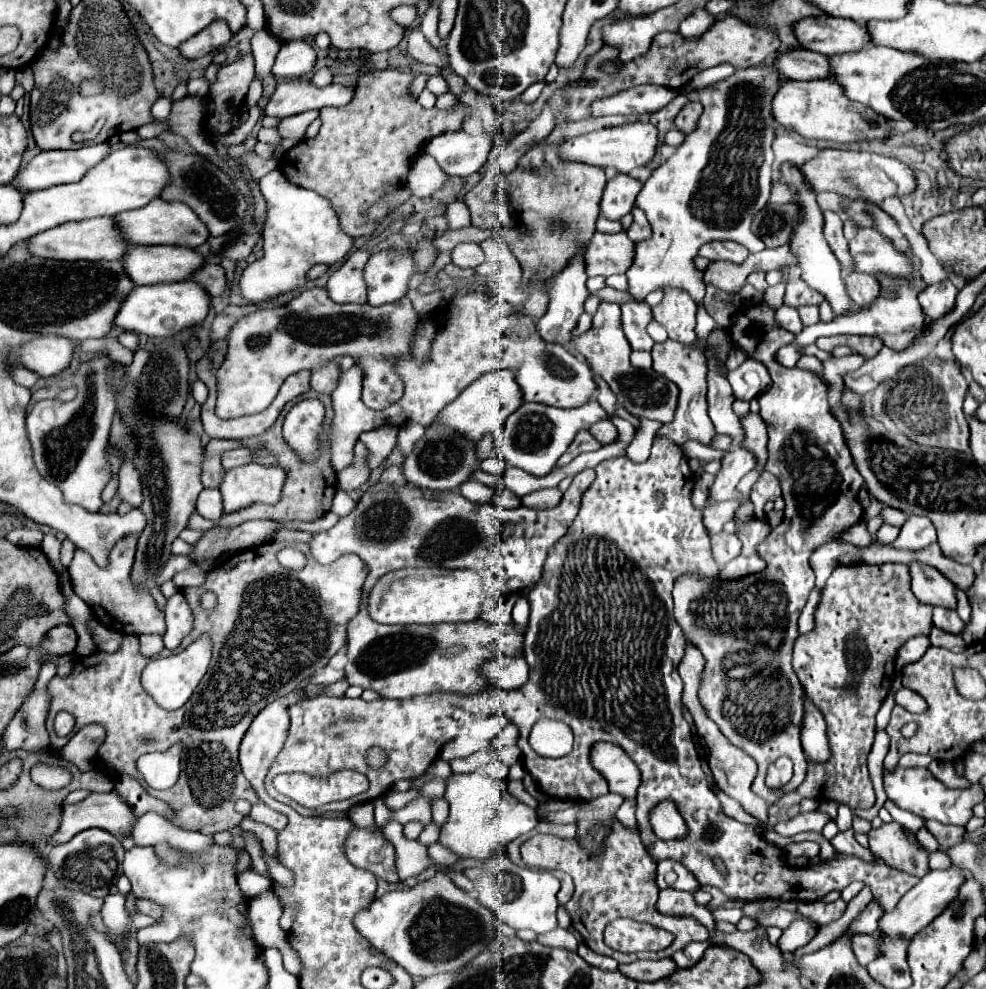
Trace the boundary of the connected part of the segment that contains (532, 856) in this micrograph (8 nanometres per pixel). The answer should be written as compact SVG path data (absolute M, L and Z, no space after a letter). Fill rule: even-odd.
M613 824L613 832L609 834L609 844L605 844L605 852L593 860L593 856L585 856L581 852L577 840L561 840L551 834L537 834L531 836L521 846L521 856L527 866L533 868L545 868L545 870L561 870L569 874L575 882L573 898L565 904L573 928L579 930L579 934L585 938L585 944L597 952L615 958L619 964L631 964L635 960L661 960L671 958L675 952L685 948L689 942L705 942L709 938L709 930L695 918L673 918L673 916L661 916L655 910L657 902L657 884L655 884L655 860L649 860L645 846L641 844L641 838L637 832L631 832L623 828L621 824ZM617 918L633 918L639 922L649 923L665 930L671 930L675 934L673 944L663 952L637 952L637 954L621 954L603 942L603 930L607 922Z

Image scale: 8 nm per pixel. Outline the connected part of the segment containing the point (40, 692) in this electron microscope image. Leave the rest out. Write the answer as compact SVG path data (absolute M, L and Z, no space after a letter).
M53 662L43 664L35 690L27 696L23 708L19 708L15 718L5 728L5 734L3 734L5 750L49 748L49 734L45 730L45 720L49 712L47 682L55 674L57 674L57 664Z

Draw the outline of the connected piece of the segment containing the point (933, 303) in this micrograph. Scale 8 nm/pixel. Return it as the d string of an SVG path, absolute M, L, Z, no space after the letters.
M945 280L945 288L929 286L925 292L921 292L921 308L925 308L925 314L931 320L937 320L953 310L955 296L957 296L957 288L953 286L951 280Z

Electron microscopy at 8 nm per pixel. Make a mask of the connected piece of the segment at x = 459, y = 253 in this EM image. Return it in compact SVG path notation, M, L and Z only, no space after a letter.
M461 244L453 250L453 264L459 268L477 268L484 261L485 254L478 244Z

